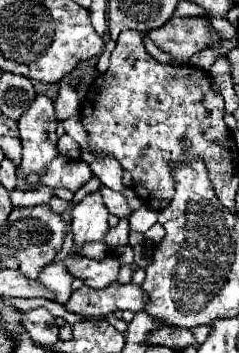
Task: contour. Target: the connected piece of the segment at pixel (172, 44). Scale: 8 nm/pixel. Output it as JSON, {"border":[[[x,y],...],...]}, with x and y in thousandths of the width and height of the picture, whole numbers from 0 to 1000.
{"border":[[[724,51],[674,79],[632,85],[623,108],[657,136],[715,153],[724,181],[749,187],[791,176],[816,147],[866,136],[891,113],[916,113],[916,96],[841,51]]]}

